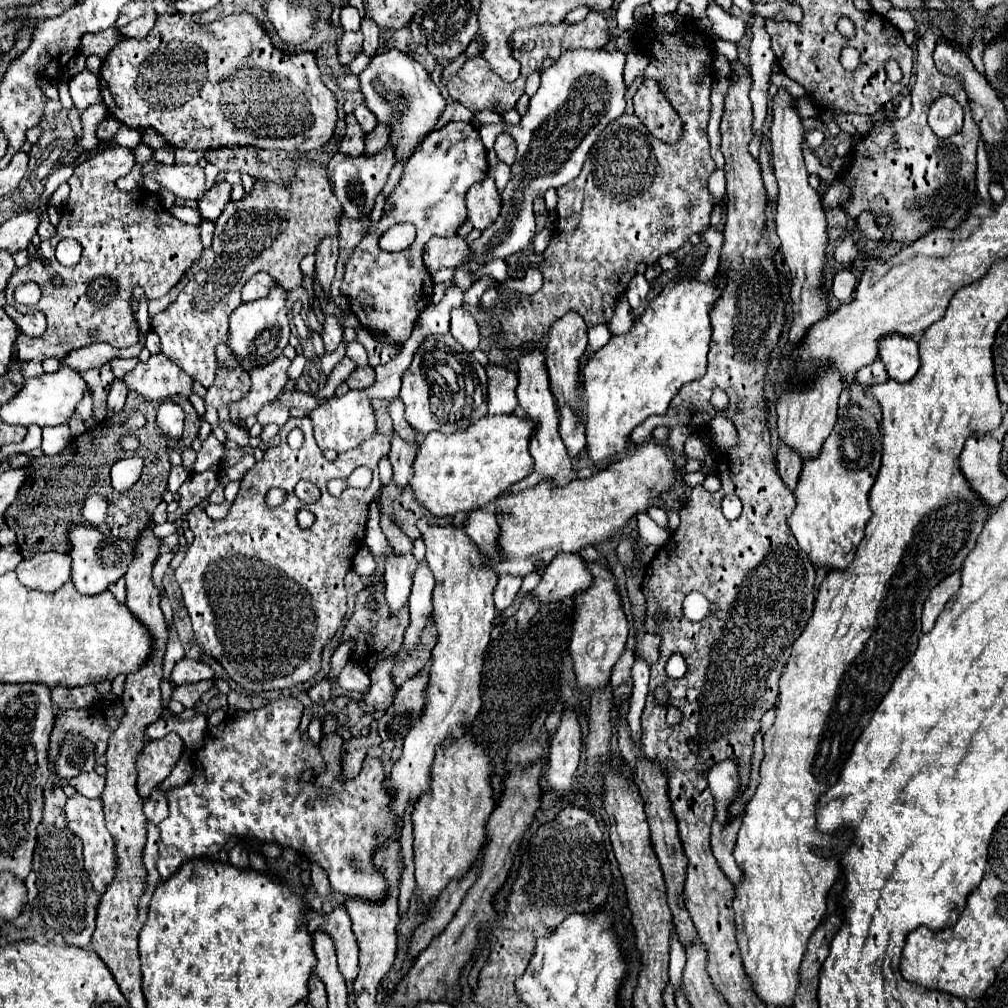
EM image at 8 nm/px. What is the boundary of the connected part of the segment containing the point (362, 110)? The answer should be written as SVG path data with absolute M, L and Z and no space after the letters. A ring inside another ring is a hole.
M358 105L356 111L354 111L354 117L358 119L358 123L360 123L360 127L364 129L364 133L370 133L370 131L378 125L376 115L374 115L366 105Z

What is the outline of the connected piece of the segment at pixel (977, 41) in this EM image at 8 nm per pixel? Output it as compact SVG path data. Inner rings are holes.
M974 33L974 39L970 43L970 59L973 62L975 68L984 75L984 64L982 61L982 53L984 50L982 43L982 33Z

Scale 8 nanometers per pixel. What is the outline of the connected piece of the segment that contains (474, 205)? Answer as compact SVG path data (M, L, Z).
M492 175L484 177L484 181L472 185L468 189L466 197L466 209L468 209L468 221L474 225L474 229L488 229L492 221L496 221L500 213L500 193L496 189L496 181Z

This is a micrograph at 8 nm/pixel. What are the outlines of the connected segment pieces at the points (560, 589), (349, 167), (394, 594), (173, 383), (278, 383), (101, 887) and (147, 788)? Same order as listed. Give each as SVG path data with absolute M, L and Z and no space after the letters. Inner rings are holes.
M558 553L542 573L542 581L532 589L532 593L536 593L536 601L540 601L540 605L546 605L572 597L574 593L588 589L590 583L592 575L578 553Z
M386 145L374 157L368 157L368 155L352 157L352 155L344 155L344 153L334 153L332 161L328 163L328 179L330 179L330 185L332 185L332 193L342 203L344 213L348 217L358 219L364 213L372 211L374 199L382 191L382 187L388 179L388 173L394 167L394 161L396 161L396 153L394 153L392 145Z
M412 553L408 555L386 555L384 565L384 581L386 581L386 601L392 613L398 613L404 603L408 603L408 595L412 589L412 577L418 567L418 561Z
M154 353L146 363L138 363L124 375L124 381L130 391L136 391L150 401L164 401L174 395L190 397L194 383L188 373L162 353Z
M280 355L272 365L262 365L260 369L250 369L252 387L246 397L230 403L230 421L242 427L250 415L256 415L262 405L276 399L282 387L288 383L286 371L290 367L290 359Z
M74 793L72 797L68 797L68 801L64 805L64 813L68 819L68 827L80 837L80 841L84 845L84 865L86 865L86 871L90 875L90 881L92 881L96 893L102 895L106 891L106 887L110 885L110 881L114 879L114 867L116 867L114 839L104 825L102 801L100 799L88 799L80 793Z
M170 733L156 741L148 741L144 745L136 759L136 791L140 793L140 799L148 799L152 789L170 775L172 767L180 759L182 747L184 743L176 733Z

